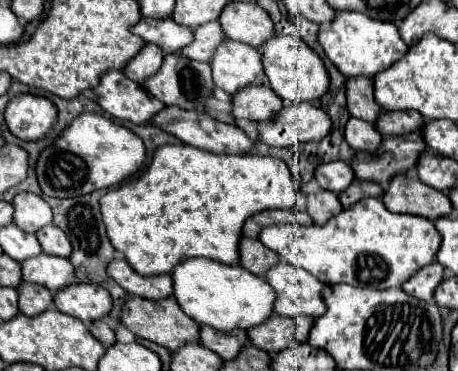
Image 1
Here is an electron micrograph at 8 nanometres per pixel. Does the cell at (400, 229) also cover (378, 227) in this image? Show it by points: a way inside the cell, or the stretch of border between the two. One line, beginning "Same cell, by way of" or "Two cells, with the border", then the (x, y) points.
Same cell, by way of (389, 225)

